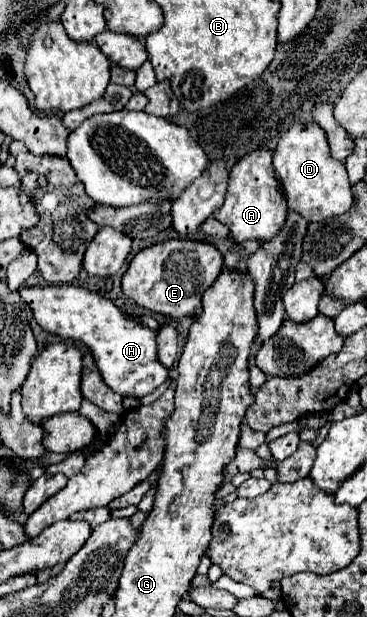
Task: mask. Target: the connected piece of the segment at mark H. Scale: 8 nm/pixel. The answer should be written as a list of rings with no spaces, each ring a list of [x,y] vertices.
[[[34,285],[20,287],[18,293],[42,329],[86,345],[104,383],[122,397],[140,399],[168,379],[168,369],[156,359],[156,331],[144,327],[138,319],[126,317],[110,299],[74,285]]]

